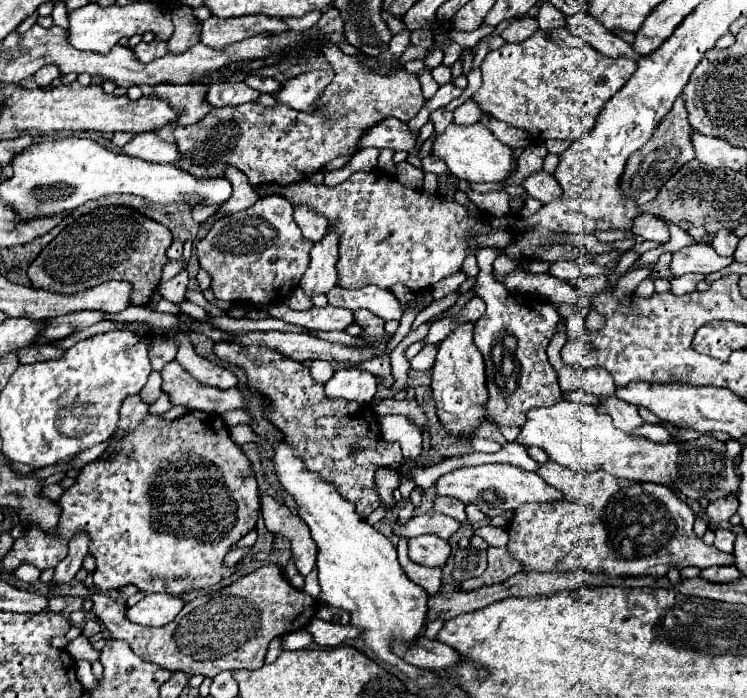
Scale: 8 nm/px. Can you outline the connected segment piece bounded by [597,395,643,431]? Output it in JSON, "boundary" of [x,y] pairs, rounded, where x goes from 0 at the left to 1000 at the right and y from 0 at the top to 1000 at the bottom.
{"boundary":[[[823,566],[805,572],[802,580],[799,580],[799,589],[815,595],[823,603],[823,612],[831,615],[831,617],[845,617],[845,615],[861,609],[861,600],[855,597],[853,583],[826,572]]]}

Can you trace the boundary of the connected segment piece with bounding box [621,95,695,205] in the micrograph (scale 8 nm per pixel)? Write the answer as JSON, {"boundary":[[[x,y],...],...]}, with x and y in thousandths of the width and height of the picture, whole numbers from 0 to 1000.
{"boundary":[[[909,136],[904,142],[904,148],[901,148],[901,156],[896,159],[896,165],[890,165],[885,179],[877,185],[877,193],[869,199],[869,205],[863,205],[855,216],[850,216],[842,225],[839,242],[837,242],[834,254],[831,254],[831,274],[837,279],[842,279],[845,285],[850,285],[855,294],[877,285],[880,274],[890,265],[890,259],[896,259],[920,231],[930,228],[925,193],[928,193],[928,185],[925,185],[922,173],[920,173],[917,145]]]}

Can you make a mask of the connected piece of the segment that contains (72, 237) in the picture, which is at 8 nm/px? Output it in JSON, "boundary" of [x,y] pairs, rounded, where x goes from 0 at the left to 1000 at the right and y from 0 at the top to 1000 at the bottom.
{"boundary":[[[141,297],[130,299],[108,314],[100,314],[95,322],[90,322],[58,360],[55,365],[39,380],[39,400],[47,414],[60,414],[71,420],[103,420],[111,414],[130,411],[141,403],[170,403],[178,411],[178,428],[181,437],[197,437],[202,431],[202,423],[207,411],[216,403],[216,385],[226,374],[221,360],[226,357],[232,340],[221,322],[213,322],[189,305],[173,299],[173,297]]]}

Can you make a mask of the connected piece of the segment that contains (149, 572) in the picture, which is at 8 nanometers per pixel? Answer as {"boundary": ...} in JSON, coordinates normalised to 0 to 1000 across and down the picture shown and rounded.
{"boundary":[[[178,566],[162,580],[159,617],[143,646],[151,646],[151,652],[143,660],[114,666],[103,692],[76,718],[84,729],[76,769],[39,755],[36,766],[23,772],[17,787],[4,798],[4,818],[20,818],[31,804],[44,807],[55,818],[74,812],[90,795],[92,769],[106,758],[114,758],[122,769],[119,789],[130,804],[124,832],[133,847],[181,838],[191,850],[240,852],[280,844],[320,815],[317,809],[301,812],[299,801],[325,766],[341,758],[347,744],[347,703],[336,663],[309,632],[293,595],[256,589],[242,600],[218,603],[216,597],[199,595],[199,580]]]}

